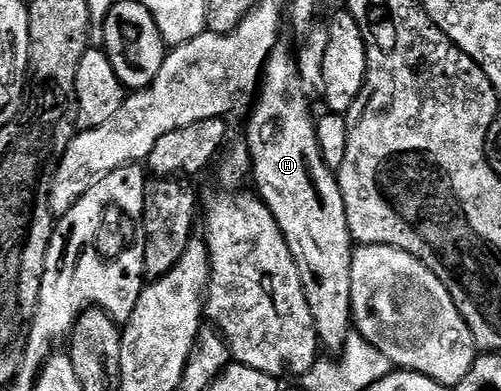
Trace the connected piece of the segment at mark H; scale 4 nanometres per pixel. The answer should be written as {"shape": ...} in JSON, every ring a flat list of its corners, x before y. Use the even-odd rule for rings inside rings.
{"shape":[[285,43,276,44,267,57,259,88,250,106,251,118,247,121,245,144,251,156,250,176,255,177,254,192,269,207,273,219,277,219,277,227,281,227,285,235,285,243,289,243,293,263,297,263,297,271,301,275,305,303,309,303,309,312,313,314,313,323,317,327,319,344,326,352,327,349,331,352,328,354,335,355,342,350,345,339,353,331,353,242,345,215,345,199,341,199,339,178,336,170,329,168,325,159,321,159,321,147,317,143,315,130,316,118,311,117,311,105,307,97,309,93,303,87,296,54,293,49,291,53]]}

